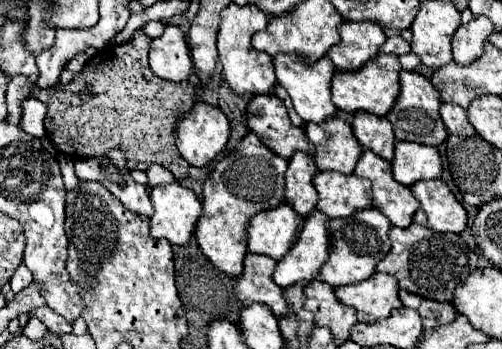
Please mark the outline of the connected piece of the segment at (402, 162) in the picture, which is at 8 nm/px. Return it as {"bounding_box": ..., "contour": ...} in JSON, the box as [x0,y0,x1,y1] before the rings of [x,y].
{"bounding_box":[391,141,441,187],"contour":[[[395,141],[395,159],[391,161],[395,181],[405,187],[421,179],[439,179],[441,177],[441,157],[435,147]]]}

